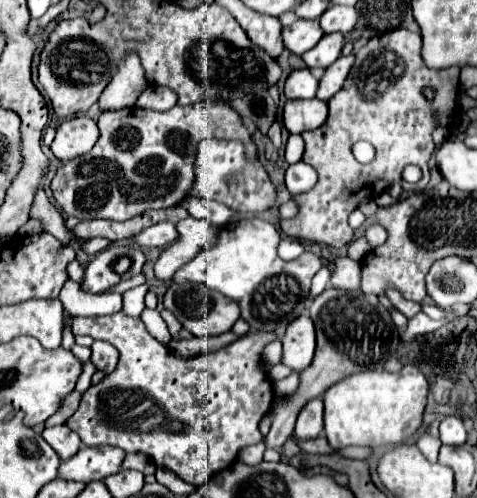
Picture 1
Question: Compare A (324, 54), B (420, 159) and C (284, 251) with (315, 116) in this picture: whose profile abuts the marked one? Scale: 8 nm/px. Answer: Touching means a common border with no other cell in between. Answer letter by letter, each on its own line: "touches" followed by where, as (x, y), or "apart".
A: apart
B: touches (322, 123)
C: apart

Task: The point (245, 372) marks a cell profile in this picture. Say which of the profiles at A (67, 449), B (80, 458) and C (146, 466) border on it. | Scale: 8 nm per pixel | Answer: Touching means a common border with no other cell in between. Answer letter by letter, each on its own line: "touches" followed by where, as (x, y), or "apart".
A: touches (75, 433)
B: touches (105, 444)
C: touches (145, 455)

